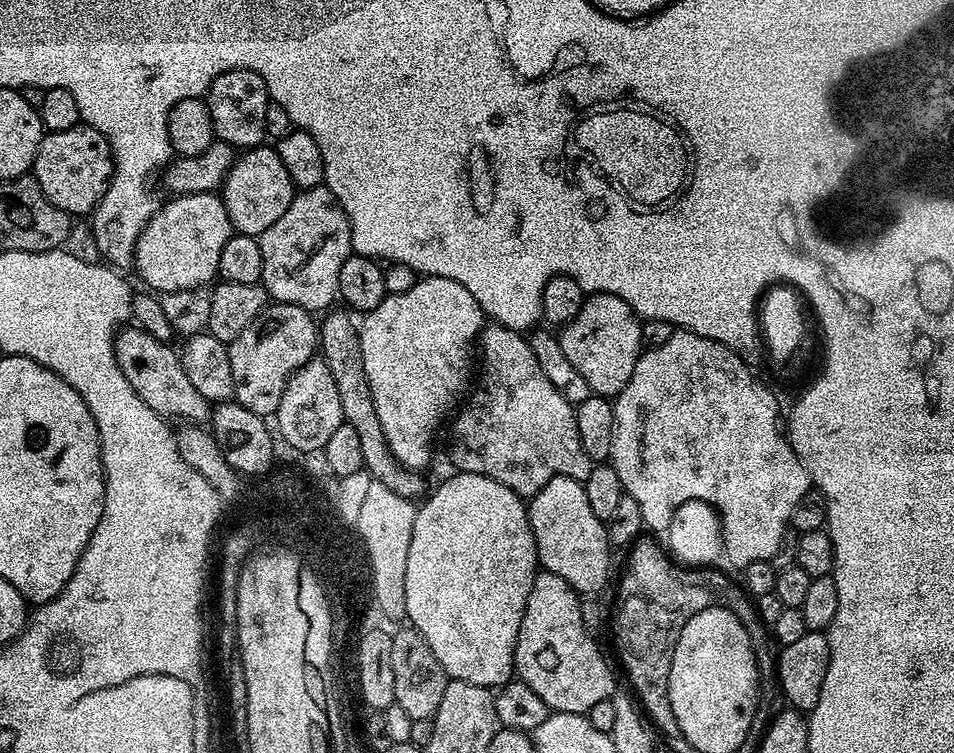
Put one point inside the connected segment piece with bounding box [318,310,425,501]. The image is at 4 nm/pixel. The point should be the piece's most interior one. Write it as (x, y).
(339, 345)

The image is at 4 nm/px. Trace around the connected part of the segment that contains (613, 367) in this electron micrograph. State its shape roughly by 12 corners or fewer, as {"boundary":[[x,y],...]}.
{"boundary":[[589,295],[559,329],[593,394],[614,398],[642,351],[640,317]]}

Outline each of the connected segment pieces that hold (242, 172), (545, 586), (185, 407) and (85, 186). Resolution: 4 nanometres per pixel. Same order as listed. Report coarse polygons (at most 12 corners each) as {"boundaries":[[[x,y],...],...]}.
{"boundaries":[[[275,147],[241,151],[222,185],[233,229],[260,237],[297,194]],[[537,571],[515,675],[552,712],[587,714],[618,685],[581,597]],[[139,326],[116,337],[134,394],[169,422],[203,425],[194,390],[171,343]],[[81,122],[44,135],[31,175],[58,210],[96,211],[113,167]]]}

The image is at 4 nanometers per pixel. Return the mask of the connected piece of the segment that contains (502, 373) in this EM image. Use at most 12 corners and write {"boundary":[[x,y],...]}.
{"boundary":[[485,323],[453,469],[530,498],[586,479],[576,409]]}

